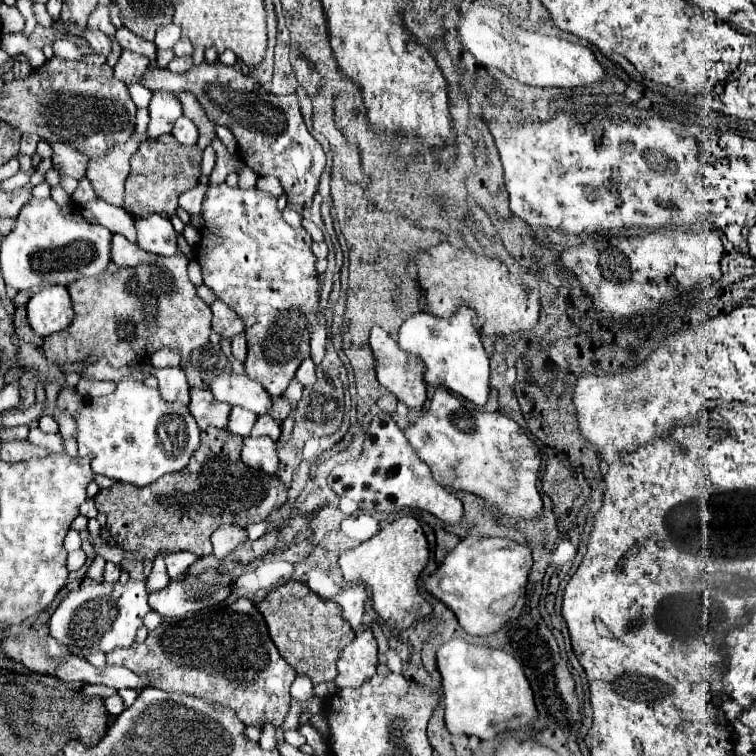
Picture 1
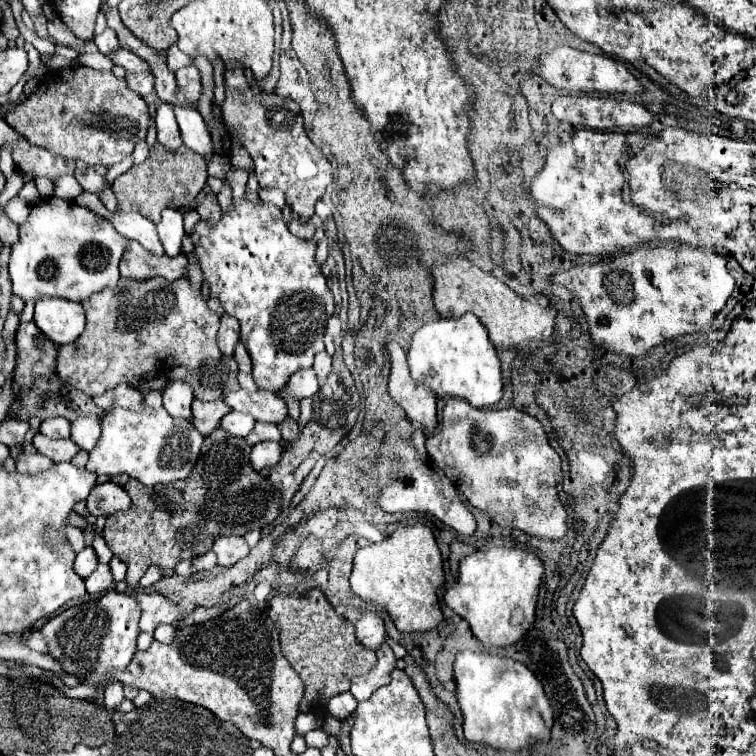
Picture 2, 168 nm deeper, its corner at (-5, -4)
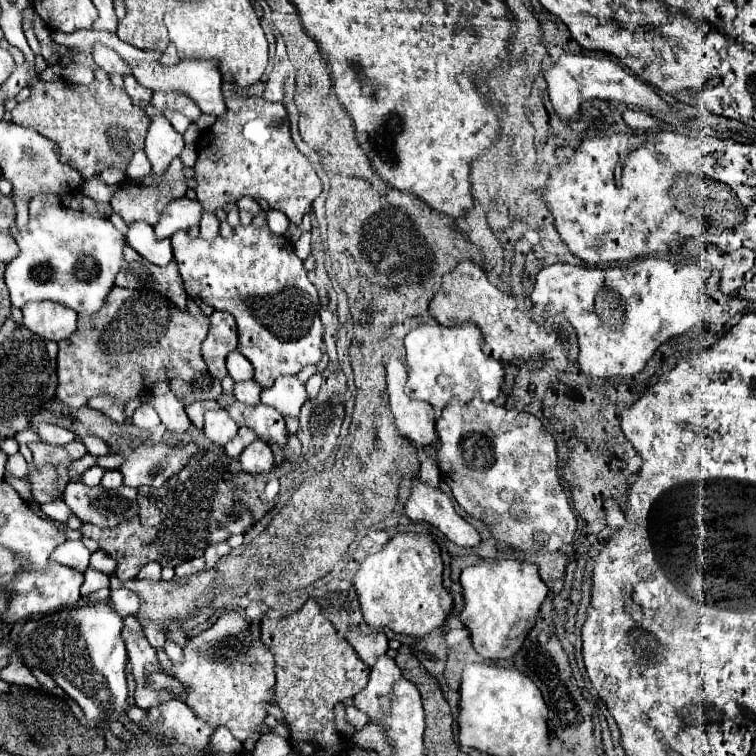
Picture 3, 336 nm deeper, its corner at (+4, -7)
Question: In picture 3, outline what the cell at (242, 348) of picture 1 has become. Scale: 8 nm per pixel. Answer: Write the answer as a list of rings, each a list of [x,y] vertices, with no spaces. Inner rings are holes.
[[[232,351],[232,353],[228,355],[226,367],[228,367],[228,373],[230,373],[230,377],[232,377],[234,381],[248,381],[248,379],[252,379],[254,369],[252,369],[250,361],[244,359],[244,355],[238,353],[238,351]]]

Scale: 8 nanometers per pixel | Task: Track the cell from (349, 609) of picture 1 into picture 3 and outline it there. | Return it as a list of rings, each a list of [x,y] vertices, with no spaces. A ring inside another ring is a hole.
[[[382,629],[370,631],[368,635],[362,635],[362,633],[356,633],[356,631],[348,631],[346,633],[346,641],[354,647],[358,657],[370,667],[376,663],[376,659],[380,655],[384,655],[388,651],[388,639],[386,639]]]

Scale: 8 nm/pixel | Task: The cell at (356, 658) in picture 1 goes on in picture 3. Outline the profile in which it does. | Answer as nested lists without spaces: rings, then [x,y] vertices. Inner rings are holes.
[[[388,655],[378,657],[376,665],[372,667],[368,685],[354,697],[354,707],[364,711],[368,717],[380,715],[382,709],[386,709],[390,705],[392,683],[400,677],[402,677],[402,673],[398,671],[394,659],[390,659]]]

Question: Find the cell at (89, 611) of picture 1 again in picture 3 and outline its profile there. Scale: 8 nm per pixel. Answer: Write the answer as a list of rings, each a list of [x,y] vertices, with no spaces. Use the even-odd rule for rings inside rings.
[[[94,603],[86,607],[74,607],[74,609],[64,609],[56,611],[50,615],[44,615],[40,619],[32,619],[24,623],[20,635],[18,635],[18,651],[20,657],[42,671],[48,671],[48,675],[62,687],[86,713],[90,721],[102,727],[106,735],[106,747],[108,749],[122,749],[124,743],[110,731],[106,729],[100,721],[116,721],[120,715],[126,713],[126,647],[120,637],[122,631],[122,617],[108,605],[108,603]]]

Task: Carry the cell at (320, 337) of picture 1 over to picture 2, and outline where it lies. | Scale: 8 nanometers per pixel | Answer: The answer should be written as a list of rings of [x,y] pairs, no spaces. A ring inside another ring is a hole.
[[[319,352],[319,354],[315,356],[313,370],[315,370],[315,374],[317,374],[319,382],[323,384],[323,382],[327,380],[327,374],[331,372],[331,356],[329,356],[327,352]]]

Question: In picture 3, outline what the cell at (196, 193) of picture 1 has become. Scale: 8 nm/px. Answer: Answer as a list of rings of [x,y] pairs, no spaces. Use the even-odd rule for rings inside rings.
[[[204,211],[202,213],[202,221],[200,221],[200,237],[208,239],[208,237],[218,235],[218,227],[220,227],[220,221],[216,219],[216,215]]]

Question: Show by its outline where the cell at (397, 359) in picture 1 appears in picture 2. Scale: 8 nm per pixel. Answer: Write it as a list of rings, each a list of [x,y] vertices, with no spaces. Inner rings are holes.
[[[389,342],[387,350],[391,354],[391,398],[405,410],[409,420],[419,422],[427,432],[433,432],[437,428],[437,398],[425,386],[411,380],[407,356],[399,344]]]

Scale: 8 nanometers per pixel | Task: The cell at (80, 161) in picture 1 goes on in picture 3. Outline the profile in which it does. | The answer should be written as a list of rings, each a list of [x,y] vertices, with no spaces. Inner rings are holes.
[[[90,177],[90,179],[82,179],[80,183],[80,193],[94,199],[96,203],[108,203],[112,193],[114,193],[114,187],[110,185],[104,185],[100,177]]]

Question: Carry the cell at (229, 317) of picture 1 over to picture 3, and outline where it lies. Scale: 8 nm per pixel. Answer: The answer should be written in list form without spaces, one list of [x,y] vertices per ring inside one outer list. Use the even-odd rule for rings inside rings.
[[[214,311],[210,315],[210,331],[202,343],[202,355],[208,365],[208,371],[216,379],[224,379],[226,371],[226,355],[234,351],[238,345],[238,335],[234,327],[234,319],[222,311]]]

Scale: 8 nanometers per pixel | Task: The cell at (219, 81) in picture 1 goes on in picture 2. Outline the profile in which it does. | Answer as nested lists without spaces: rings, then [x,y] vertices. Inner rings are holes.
[[[235,68],[225,70],[225,102],[221,110],[231,134],[251,156],[253,174],[257,176],[261,188],[283,190],[293,212],[305,220],[311,218],[315,202],[333,182],[333,176],[329,160],[305,134],[299,106],[289,98],[279,98],[277,94],[255,94],[243,70]]]

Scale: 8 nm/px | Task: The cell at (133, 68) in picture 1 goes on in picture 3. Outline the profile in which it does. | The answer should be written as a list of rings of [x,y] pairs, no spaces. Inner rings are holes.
[[[126,75],[126,77],[124,77],[124,89],[126,89],[126,93],[130,95],[132,103],[138,105],[138,107],[142,107],[142,109],[144,109],[144,107],[150,103],[150,99],[152,99],[152,91],[146,89],[146,87],[142,87],[142,85],[138,85],[132,75]]]

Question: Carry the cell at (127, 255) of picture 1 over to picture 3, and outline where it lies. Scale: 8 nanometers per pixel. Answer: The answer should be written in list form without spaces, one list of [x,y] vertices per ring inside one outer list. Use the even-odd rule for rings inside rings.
[[[124,247],[124,265],[116,275],[118,287],[130,289],[152,289],[166,297],[170,297],[180,309],[186,309],[186,291],[182,277],[178,275],[178,267],[172,261],[166,267],[150,265],[144,257],[140,257],[132,247]]]

